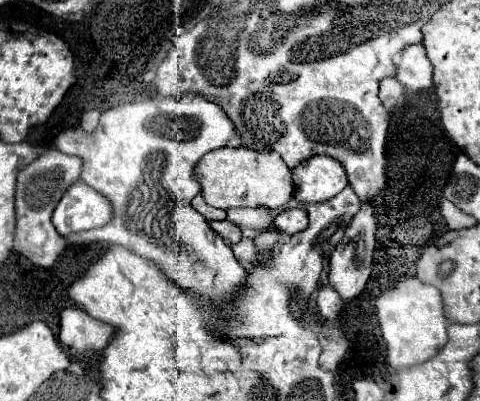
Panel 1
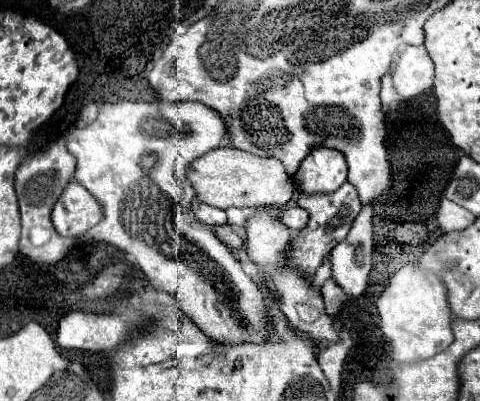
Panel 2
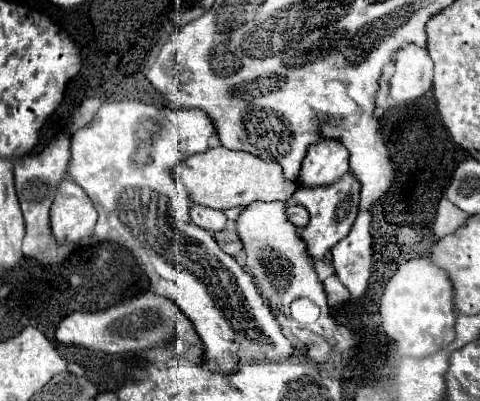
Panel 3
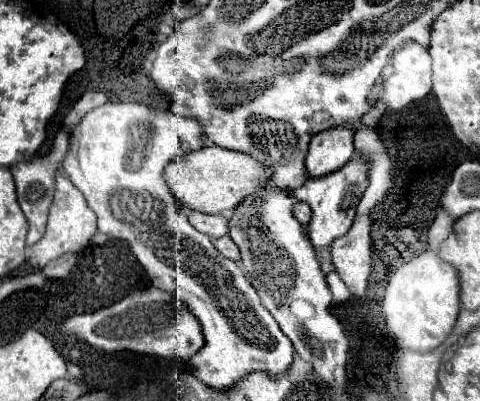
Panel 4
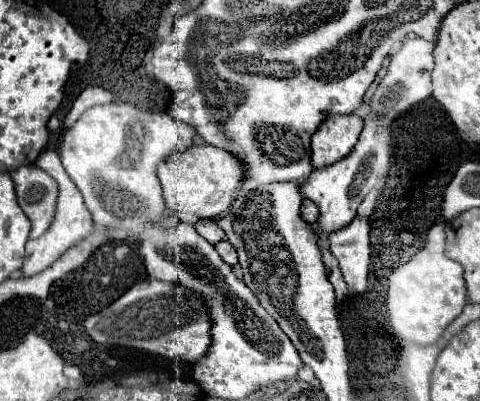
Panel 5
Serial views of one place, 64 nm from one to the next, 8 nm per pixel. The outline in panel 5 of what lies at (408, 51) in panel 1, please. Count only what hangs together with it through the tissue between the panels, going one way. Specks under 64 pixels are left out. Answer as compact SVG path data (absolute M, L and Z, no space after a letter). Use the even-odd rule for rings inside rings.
M412 38L402 44L402 48L390 58L386 76L380 80L370 104L368 114L364 116L364 128L356 142L356 148L336 164L328 168L314 168L308 180L302 184L302 194L314 200L320 208L320 218L316 222L316 234L330 234L336 228L342 228L356 216L358 204L366 194L380 182L380 176L386 176L392 166L392 122L412 108L414 104L424 102L432 96L430 74L434 68L434 40Z

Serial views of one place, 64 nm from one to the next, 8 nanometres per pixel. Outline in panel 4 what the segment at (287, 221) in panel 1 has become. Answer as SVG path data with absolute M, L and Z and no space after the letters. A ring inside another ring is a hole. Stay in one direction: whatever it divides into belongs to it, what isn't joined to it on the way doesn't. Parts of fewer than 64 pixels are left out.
M298 202L298 204L294 206L294 216L300 220L300 224L302 224L302 226L306 226L306 224L310 222L310 218L312 218L312 212L310 212L308 204Z

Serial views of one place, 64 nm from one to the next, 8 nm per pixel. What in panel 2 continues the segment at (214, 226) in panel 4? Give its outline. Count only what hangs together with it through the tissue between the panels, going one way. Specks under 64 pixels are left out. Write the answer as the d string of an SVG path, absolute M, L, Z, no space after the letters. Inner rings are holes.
M198 198L192 200L192 212L194 212L194 216L196 216L202 224L206 224L206 226L224 226L224 224L226 224L226 214L224 214L224 210L212 208L212 206L204 204L204 202L200 202Z

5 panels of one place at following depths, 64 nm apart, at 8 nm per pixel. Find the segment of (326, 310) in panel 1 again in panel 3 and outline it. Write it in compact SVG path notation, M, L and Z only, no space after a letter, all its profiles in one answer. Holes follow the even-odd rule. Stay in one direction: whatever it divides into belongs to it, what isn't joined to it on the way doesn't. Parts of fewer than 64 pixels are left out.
M332 274L332 276L328 276L324 280L324 290L328 294L328 304L332 308L338 306L338 304L342 304L342 302L346 302L350 298L350 292L344 288L344 284L340 284L340 280L338 280L336 274Z

